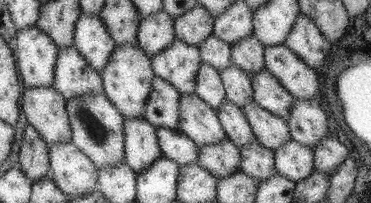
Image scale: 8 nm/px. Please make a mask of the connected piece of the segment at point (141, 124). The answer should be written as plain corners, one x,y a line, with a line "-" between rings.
130,117
124,121
124,161
136,174
142,173
163,155
156,129
146,119

